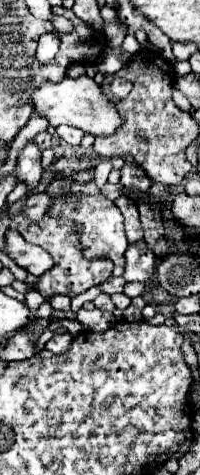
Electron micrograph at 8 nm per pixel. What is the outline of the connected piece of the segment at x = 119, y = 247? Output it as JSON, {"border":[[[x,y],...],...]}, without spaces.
{"border":[[[63,177],[53,181],[47,189],[53,191],[53,207],[47,211],[47,215],[55,219],[71,219],[77,221],[81,227],[81,245],[85,249],[87,259],[93,257],[107,257],[115,265],[125,265],[125,249],[127,249],[127,237],[123,229],[123,215],[117,209],[117,205],[107,199],[95,183],[77,183],[71,177]]]}

